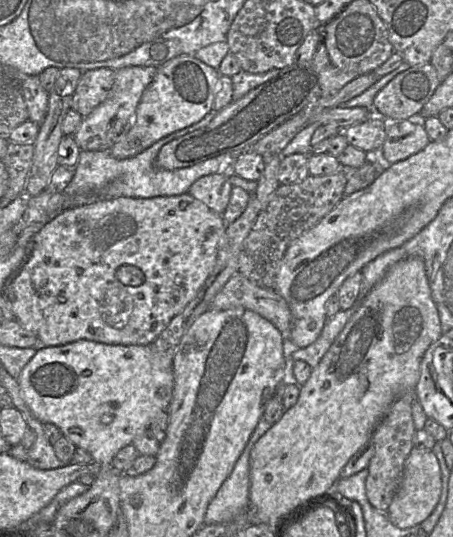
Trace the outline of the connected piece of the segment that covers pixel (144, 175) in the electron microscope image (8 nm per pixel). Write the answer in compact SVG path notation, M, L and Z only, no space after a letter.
M212 109L199 122L164 137L162 142L133 156L131 160L123 160L109 165L98 163L98 151L80 151L78 162L74 168L74 176L63 193L66 195L95 195L98 196L98 200L109 200L117 197L152 198L188 193L190 186L197 179L218 172L228 172L239 153L222 154L193 166L175 170L159 169L156 167L155 160L160 149L170 142L171 138L203 127L214 118L216 113Z

